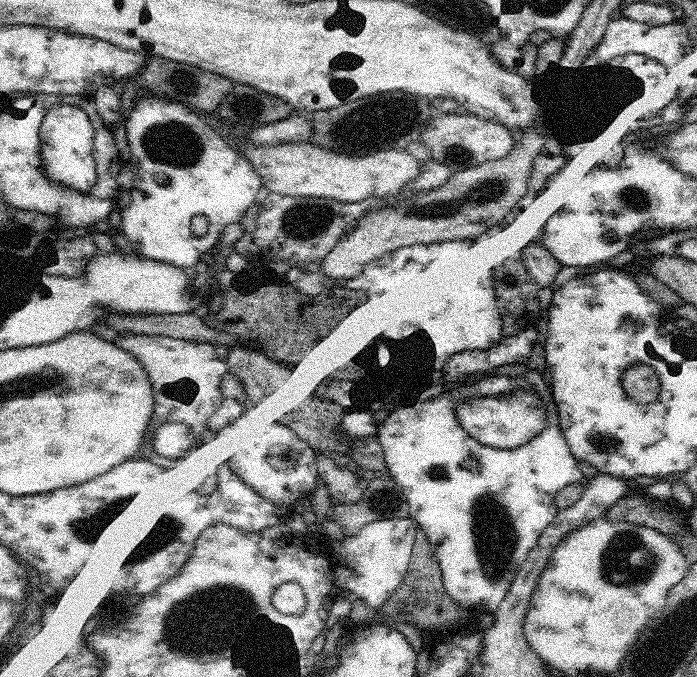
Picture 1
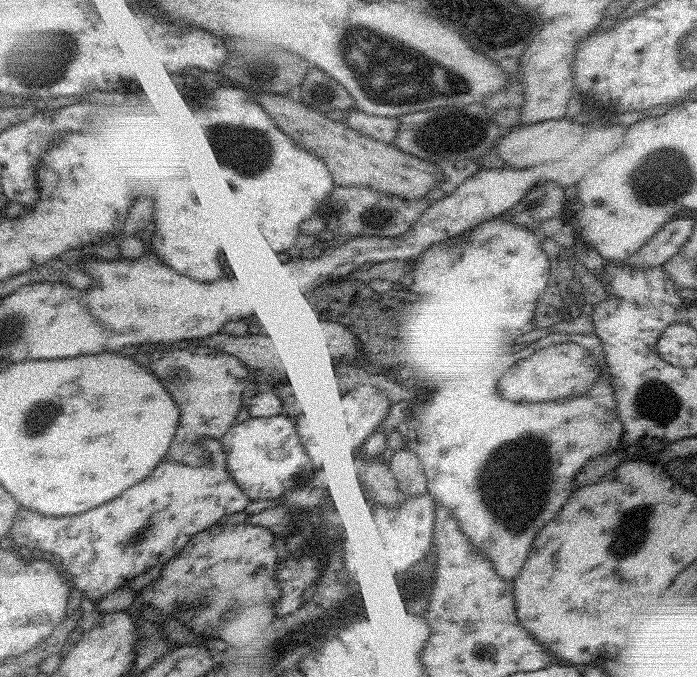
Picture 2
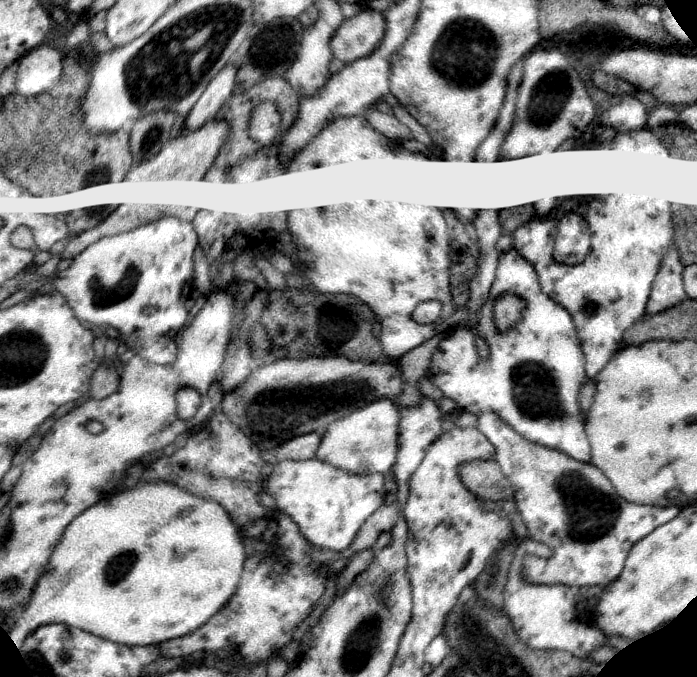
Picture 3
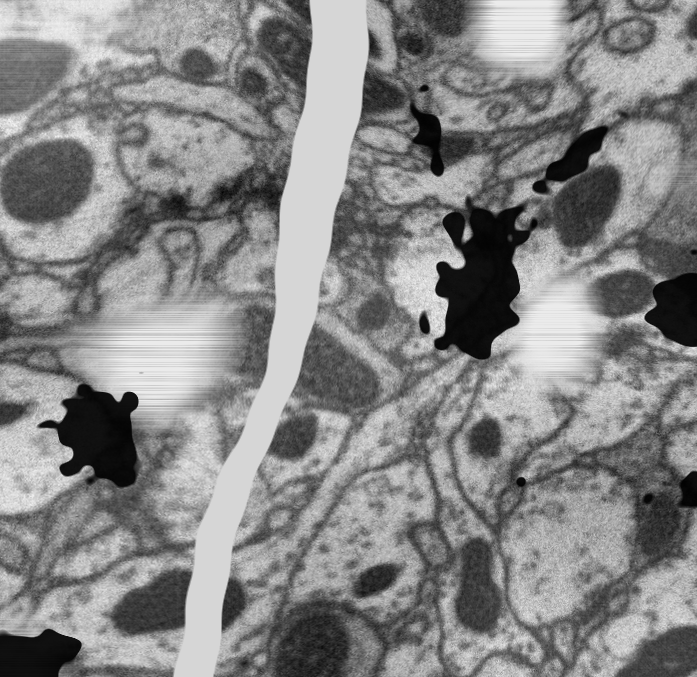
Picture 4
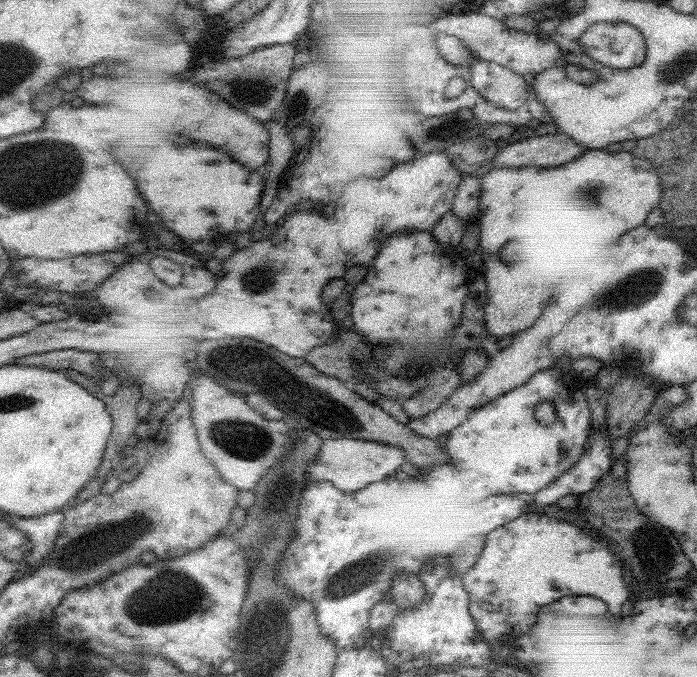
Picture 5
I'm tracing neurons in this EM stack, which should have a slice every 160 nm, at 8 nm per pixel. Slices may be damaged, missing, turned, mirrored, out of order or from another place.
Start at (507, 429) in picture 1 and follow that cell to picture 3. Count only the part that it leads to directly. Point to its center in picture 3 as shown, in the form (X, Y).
(509, 308)

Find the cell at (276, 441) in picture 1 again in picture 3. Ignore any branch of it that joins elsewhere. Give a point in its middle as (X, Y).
(328, 506)

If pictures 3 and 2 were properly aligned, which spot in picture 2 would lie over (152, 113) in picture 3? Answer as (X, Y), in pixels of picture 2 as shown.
(339, 75)

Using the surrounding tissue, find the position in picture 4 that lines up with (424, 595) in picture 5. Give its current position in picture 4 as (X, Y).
(473, 575)

